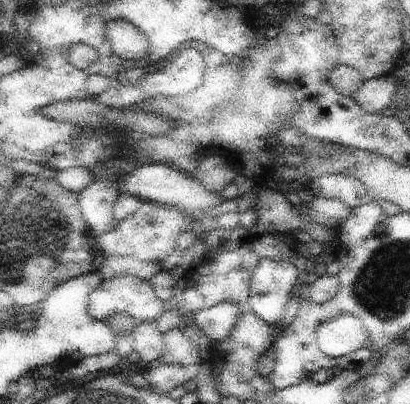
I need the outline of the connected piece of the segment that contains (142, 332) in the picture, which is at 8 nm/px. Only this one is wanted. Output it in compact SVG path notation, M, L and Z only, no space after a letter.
M155 322L138 323L133 331L117 342L116 351L122 361L126 360L132 351L138 351L144 364L152 364L154 360L161 362L166 344L162 338L163 332L156 328Z

